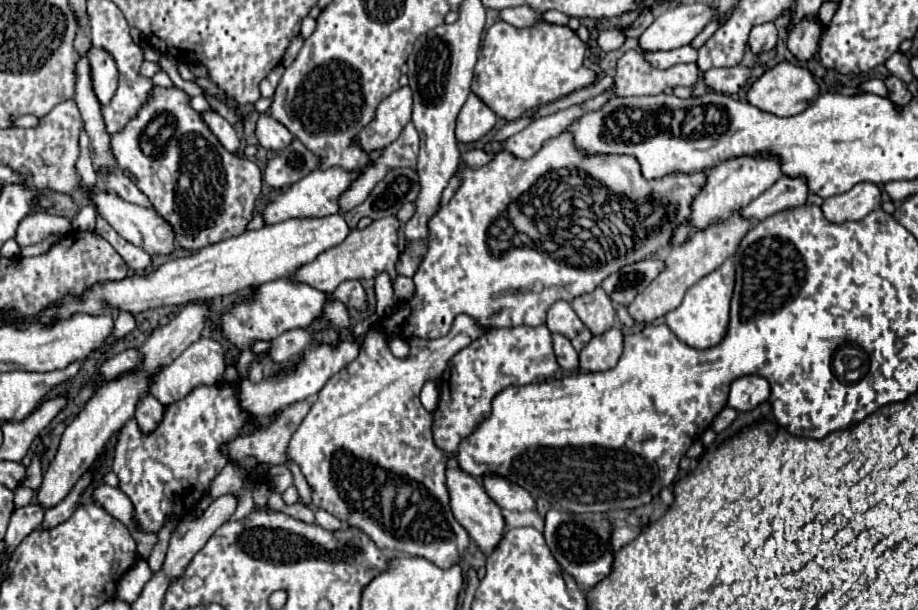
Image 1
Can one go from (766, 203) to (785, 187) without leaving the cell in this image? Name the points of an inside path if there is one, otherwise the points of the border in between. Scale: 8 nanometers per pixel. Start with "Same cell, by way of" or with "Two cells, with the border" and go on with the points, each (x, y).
Same cell, by way of (774, 194)

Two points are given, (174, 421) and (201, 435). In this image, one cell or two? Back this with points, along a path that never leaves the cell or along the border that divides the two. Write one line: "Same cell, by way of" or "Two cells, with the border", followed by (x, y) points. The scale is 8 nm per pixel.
Same cell, by way of (185, 433)

